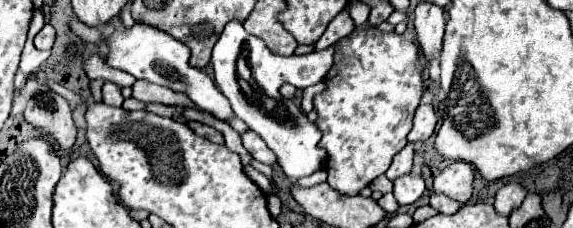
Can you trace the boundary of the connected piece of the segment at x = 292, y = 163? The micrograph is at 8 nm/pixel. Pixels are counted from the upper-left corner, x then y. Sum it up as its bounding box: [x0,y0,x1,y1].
[212,20,336,180]

